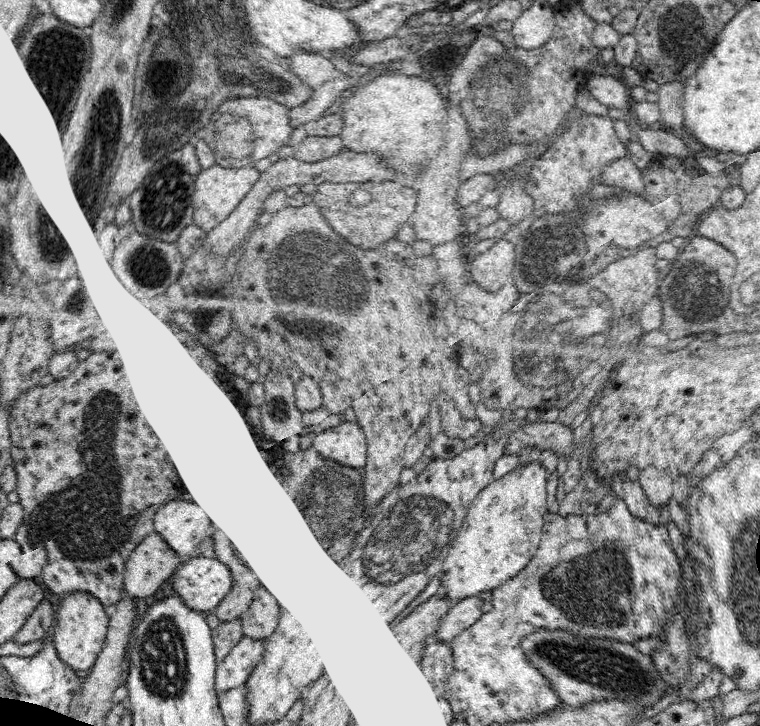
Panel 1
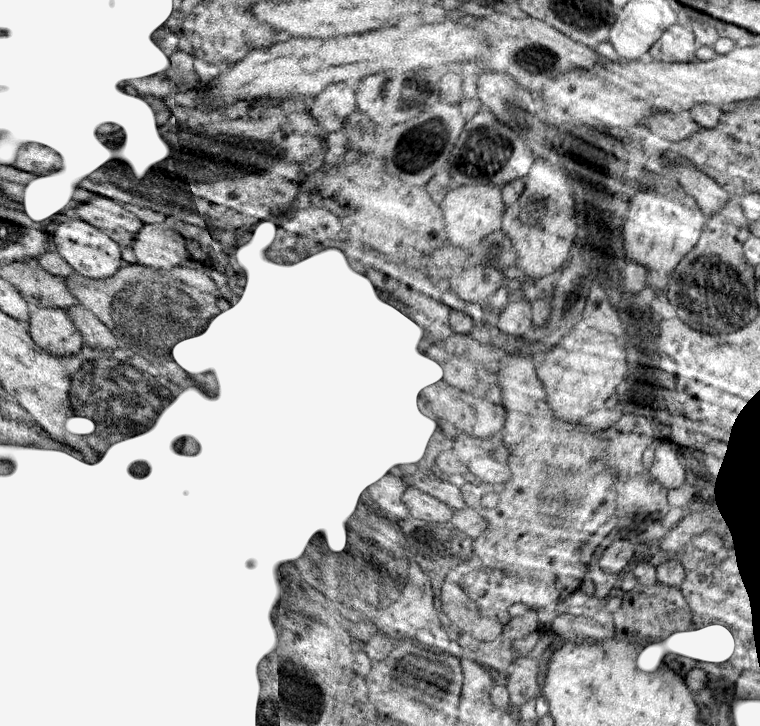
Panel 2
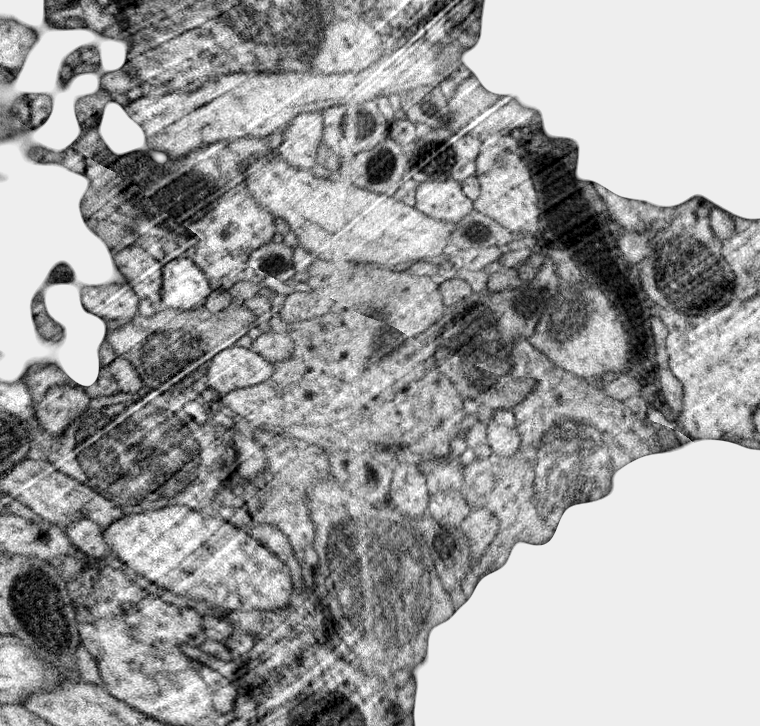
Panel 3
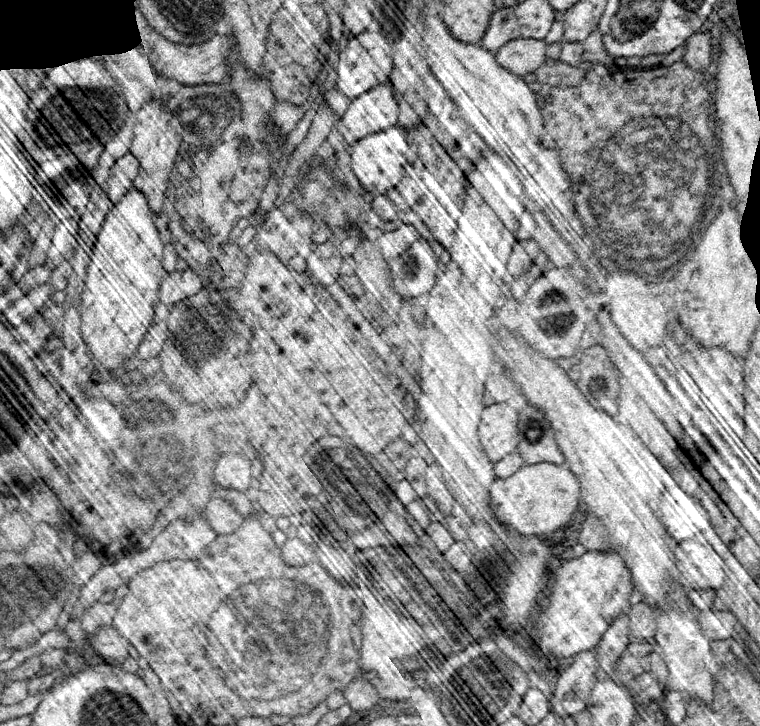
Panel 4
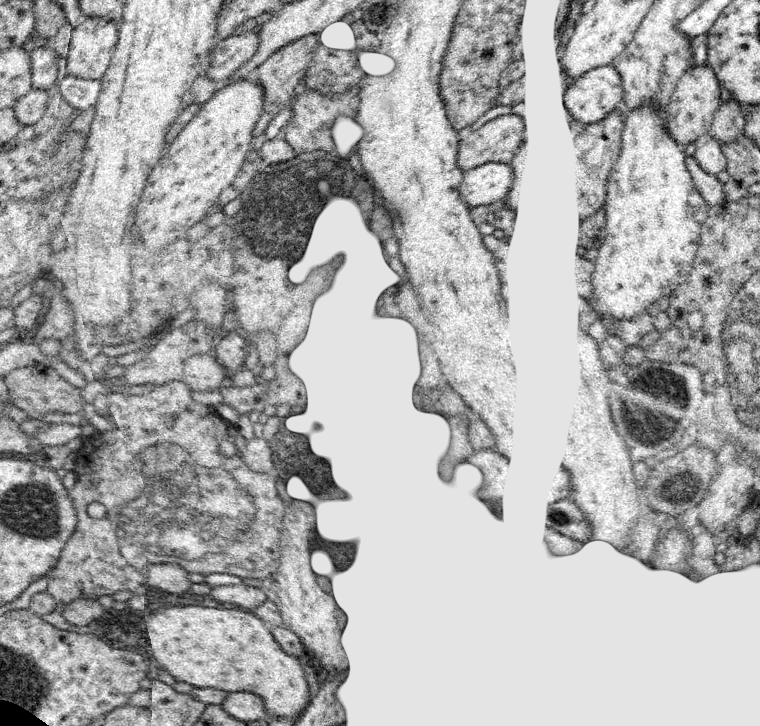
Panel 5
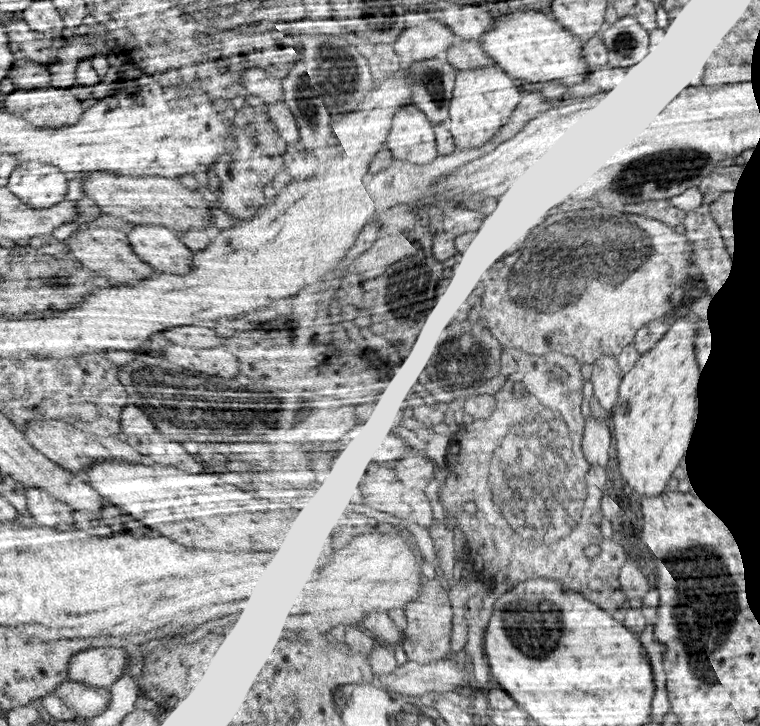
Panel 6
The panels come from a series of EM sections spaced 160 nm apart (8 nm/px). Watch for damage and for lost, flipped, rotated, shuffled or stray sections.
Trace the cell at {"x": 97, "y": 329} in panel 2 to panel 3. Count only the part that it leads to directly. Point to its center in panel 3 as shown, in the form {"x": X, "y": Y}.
{"x": 41, "y": 375}

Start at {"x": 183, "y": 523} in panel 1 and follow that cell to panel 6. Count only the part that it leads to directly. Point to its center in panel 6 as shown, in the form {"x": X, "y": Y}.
{"x": 165, "y": 254}

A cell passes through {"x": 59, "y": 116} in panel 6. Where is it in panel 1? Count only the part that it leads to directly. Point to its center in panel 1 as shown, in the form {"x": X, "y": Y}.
{"x": 82, "y": 621}

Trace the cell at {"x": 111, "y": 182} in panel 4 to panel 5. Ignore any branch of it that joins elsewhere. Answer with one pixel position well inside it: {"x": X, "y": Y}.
{"x": 227, "y": 55}

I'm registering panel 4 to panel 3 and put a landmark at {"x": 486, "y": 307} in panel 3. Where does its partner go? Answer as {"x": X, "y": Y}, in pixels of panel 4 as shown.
{"x": 381, "y": 496}

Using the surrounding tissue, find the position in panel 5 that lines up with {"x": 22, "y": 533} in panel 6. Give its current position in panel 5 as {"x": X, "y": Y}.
{"x": 204, "y": 30}

